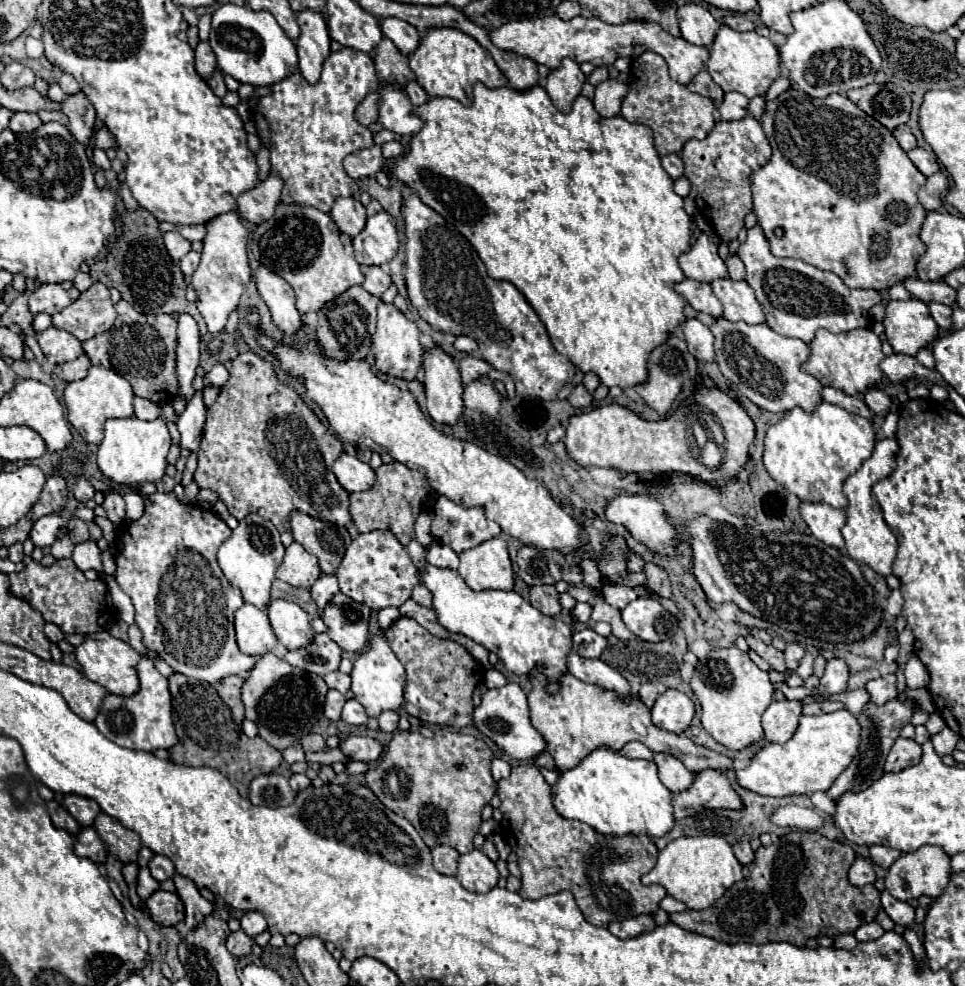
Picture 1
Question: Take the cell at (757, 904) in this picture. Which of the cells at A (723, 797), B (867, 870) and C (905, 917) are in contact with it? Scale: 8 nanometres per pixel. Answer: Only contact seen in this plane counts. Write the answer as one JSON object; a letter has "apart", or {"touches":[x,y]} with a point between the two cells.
{"A":"apart","B":{"touches":[852,883]},"C":{"touches":[880,901]}}

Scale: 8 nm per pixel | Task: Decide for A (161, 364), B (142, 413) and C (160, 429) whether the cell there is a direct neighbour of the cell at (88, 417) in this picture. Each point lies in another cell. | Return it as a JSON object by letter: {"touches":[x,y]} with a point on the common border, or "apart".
{"A":{"touches":[118,375]},"B":{"touches":[133,407]},"C":{"touches":[109,419]}}

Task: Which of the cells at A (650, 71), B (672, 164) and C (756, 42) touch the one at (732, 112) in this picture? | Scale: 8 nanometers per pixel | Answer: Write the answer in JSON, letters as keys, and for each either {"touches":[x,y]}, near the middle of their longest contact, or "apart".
{"A":{"touches":[716,111]},"B":"apart","C":{"touches":[738,93]}}

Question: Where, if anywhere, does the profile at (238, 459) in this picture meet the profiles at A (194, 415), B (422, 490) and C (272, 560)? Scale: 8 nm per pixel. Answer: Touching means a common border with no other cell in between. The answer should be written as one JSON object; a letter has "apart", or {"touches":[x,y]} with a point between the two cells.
{"A":{"touches":[202,430]},"B":{"touches":[350,512]},"C":{"touches":[262,517]}}

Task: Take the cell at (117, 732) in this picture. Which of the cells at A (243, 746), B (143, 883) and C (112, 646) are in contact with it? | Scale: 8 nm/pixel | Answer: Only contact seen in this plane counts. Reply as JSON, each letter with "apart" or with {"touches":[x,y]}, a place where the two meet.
{"A":{"touches":[175,729]},"B":"apart","C":{"touches":[138,679]}}

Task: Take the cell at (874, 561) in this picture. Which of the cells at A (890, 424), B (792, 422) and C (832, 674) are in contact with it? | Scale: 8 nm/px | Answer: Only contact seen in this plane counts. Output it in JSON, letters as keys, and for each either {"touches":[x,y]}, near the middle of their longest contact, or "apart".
{"A":{"touches":[885,438]},"B":{"touches":[853,473]},"C":"apart"}

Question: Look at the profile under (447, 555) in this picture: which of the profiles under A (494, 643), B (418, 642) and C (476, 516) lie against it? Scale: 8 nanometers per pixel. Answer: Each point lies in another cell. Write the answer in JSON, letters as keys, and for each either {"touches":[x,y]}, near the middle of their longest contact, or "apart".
{"A":{"touches":[441,567]},"B":"apart","C":{"touches":[448,547]}}

